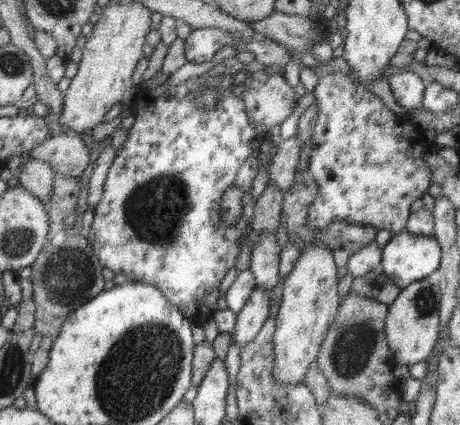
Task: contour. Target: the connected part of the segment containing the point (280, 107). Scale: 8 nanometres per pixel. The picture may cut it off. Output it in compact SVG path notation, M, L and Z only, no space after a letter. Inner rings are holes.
M260 70L247 72L245 90L240 95L245 111L259 125L258 133L269 138L269 129L281 125L291 115L297 95L282 74Z

